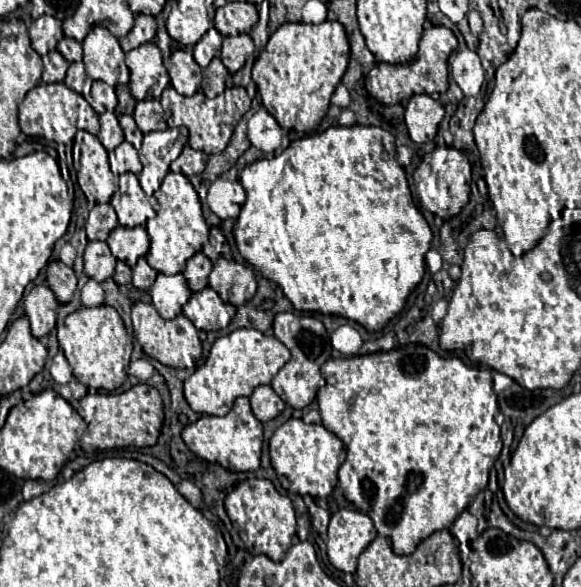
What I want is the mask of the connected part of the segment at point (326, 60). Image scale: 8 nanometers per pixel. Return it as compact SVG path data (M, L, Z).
M338 21L318 25L284 23L270 35L266 49L256 59L252 81L258 87L262 105L282 129L310 133L324 119L330 97L348 67L348 57L350 47L346 31Z

